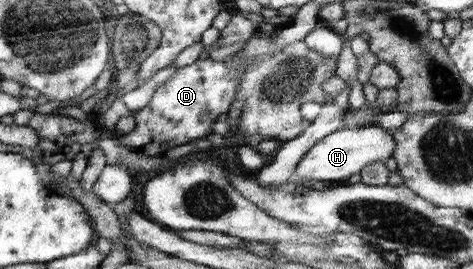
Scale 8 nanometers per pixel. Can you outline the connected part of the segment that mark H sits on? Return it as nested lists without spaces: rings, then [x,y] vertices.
[[[379,125],[343,127],[341,130],[334,131],[331,135],[324,137],[305,154],[290,181],[300,184],[301,179],[317,179],[317,181],[324,183],[333,183],[348,179],[351,175],[360,173],[363,167],[367,167],[371,163],[385,162],[395,154],[395,149],[396,141],[393,133]]]

